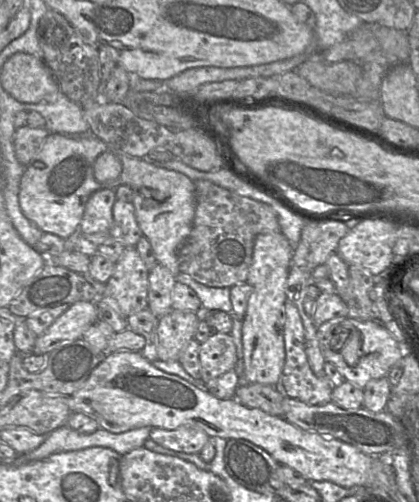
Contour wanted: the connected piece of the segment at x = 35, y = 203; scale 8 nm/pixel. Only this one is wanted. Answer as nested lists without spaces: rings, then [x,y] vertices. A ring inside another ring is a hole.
[[[50,133],[32,163],[25,167],[20,182],[20,208],[43,233],[69,239],[78,232],[92,193],[128,185],[133,191],[132,203],[137,223],[149,240],[158,264],[177,276],[180,273],[178,251],[193,227],[195,182],[180,172],[156,163],[159,162],[130,156],[94,136],[76,139]]]

